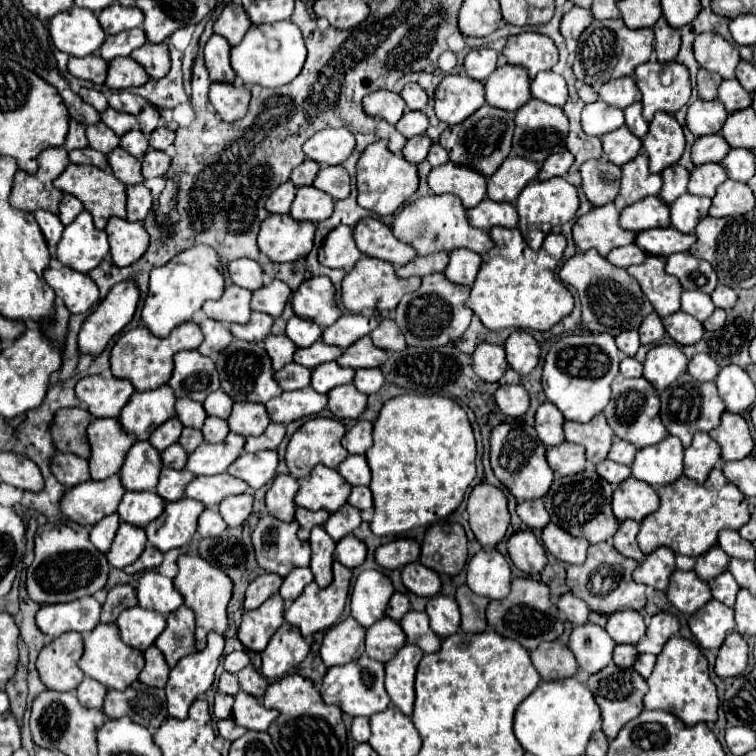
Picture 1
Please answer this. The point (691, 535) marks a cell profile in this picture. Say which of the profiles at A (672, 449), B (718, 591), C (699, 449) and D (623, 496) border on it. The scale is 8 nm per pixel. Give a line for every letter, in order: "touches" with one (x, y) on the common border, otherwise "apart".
A: touches (671, 482)
B: apart
C: touches (695, 480)
D: touches (656, 509)

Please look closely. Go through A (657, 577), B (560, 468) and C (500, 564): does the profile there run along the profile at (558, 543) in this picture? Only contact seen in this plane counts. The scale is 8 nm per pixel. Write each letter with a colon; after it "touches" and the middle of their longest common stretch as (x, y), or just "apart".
A: apart
B: apart
C: apart

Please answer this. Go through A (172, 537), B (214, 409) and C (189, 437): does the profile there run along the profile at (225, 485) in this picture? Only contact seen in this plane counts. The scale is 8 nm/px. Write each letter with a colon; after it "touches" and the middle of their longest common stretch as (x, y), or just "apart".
A: touches (196, 500)
B: apart
C: apart

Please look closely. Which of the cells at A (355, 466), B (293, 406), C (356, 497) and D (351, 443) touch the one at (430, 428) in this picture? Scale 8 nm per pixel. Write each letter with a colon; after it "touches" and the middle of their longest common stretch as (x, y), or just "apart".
A: touches (369, 469)
B: apart
C: touches (372, 496)
D: touches (372, 439)

